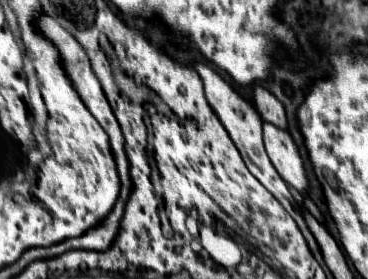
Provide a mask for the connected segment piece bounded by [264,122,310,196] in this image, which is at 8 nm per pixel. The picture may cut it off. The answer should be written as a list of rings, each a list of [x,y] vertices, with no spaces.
[[[266,122],[264,124],[264,146],[274,168],[284,178],[284,182],[292,186],[296,192],[300,192],[302,196],[306,196],[310,190],[310,180],[306,174],[304,158],[294,138],[290,136],[290,132]]]

